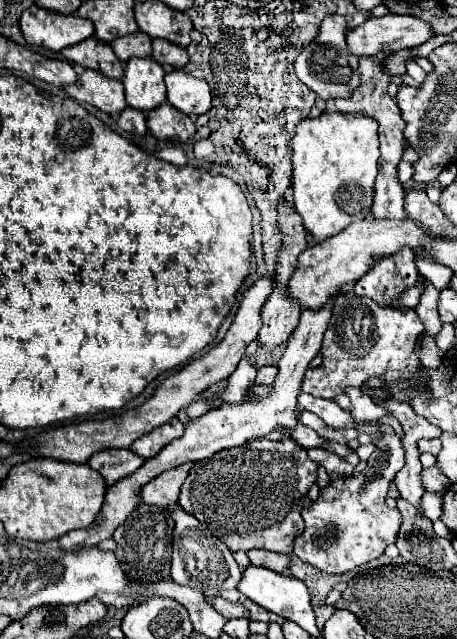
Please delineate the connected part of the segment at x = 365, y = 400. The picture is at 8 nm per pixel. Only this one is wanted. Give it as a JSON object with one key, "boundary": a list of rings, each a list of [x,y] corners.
{"boundary":[[[351,388],[351,392],[345,392],[345,394],[347,394],[347,396],[351,398],[351,402],[353,402],[351,414],[353,414],[357,420],[371,420],[371,418],[391,416],[391,412],[389,412],[387,408],[373,404],[373,400],[369,398],[369,394],[365,394],[363,390],[357,390],[357,388],[355,388],[355,392],[353,392],[353,388]]]}

